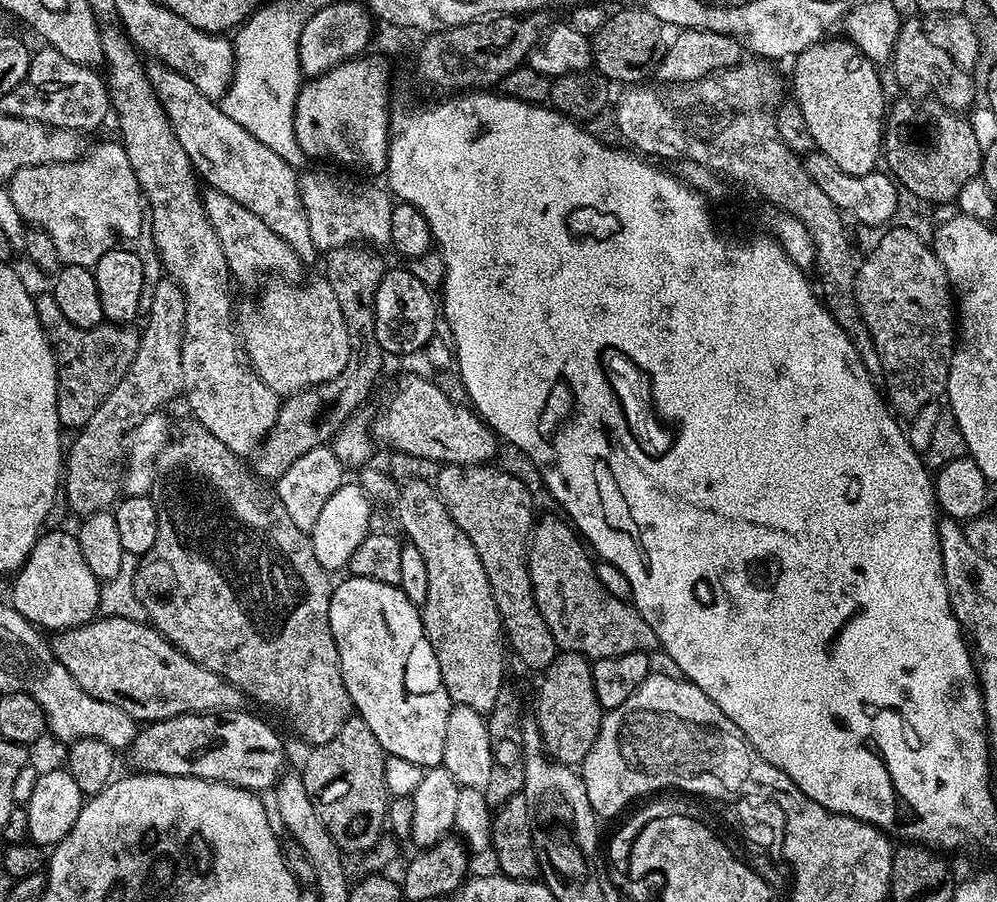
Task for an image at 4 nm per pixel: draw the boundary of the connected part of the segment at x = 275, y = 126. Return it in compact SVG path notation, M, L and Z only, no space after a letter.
M270 4L258 8L234 32L234 47L236 50L236 65L232 75L232 85L224 95L222 107L242 130L254 134L262 146L270 146L278 158L282 158L293 166L300 166L306 160L302 147L295 138L295 106L302 87L302 73L298 62L298 46L300 35L306 19L305 13L300 13L292 4Z

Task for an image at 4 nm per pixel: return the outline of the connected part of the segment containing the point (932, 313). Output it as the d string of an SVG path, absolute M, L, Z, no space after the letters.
M889 227L878 246L859 261L854 286L856 305L870 330L870 338L882 362L882 388L887 403L900 418L916 416L922 406L939 401L945 395L948 367L958 336L958 324L954 319L954 293L948 283L948 275L942 262L938 262L931 243L923 240L920 234L914 228Z

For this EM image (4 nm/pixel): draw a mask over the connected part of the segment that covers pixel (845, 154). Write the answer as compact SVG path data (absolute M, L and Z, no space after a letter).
M825 38L818 44L812 44L807 50L800 53L795 57L794 63L796 64L792 68L792 84L790 80L790 88L796 91L794 96L794 102L802 110L802 118L806 118L806 126L810 126L810 134L812 135L812 143L819 151L825 152L837 166L840 167L841 172L846 174L854 174L855 176L861 176L867 172L877 171L878 164L876 159L881 159L882 156L882 141L886 131L886 123L884 124L884 107L886 107L886 101L882 94L882 89L879 85L879 74L877 65L872 61L866 59L865 56L859 52L847 38L839 38L840 40L832 40L833 38Z

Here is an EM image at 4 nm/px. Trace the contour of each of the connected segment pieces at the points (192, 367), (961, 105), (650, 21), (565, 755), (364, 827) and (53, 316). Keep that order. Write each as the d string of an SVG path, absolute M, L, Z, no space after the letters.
M105 23L100 30L104 64L106 65L106 69L108 68L108 72L106 71L106 83L110 93L110 108L114 113L114 120L116 116L117 122L120 123L121 137L119 136L119 139L122 141L124 149L126 150L126 158L130 158L130 166L134 170L134 178L138 178L138 186L140 187L143 199L146 201L146 212L147 215L151 217L153 224L153 242L156 245L156 252L159 256L159 260L161 264L163 264L163 271L184 289L186 322L184 323L184 341L182 342L182 396L183 399L188 399L188 408L194 415L196 415L195 423L199 425L199 427L205 428L210 434L214 434L214 438L218 438L218 442L222 442L222 446L229 448L235 456L248 458L260 447L260 443L264 441L265 436L268 435L268 432L274 426L274 422L278 418L278 410L280 409L282 400L281 397L277 396L274 390L270 390L270 386L266 386L266 382L262 382L262 378L256 376L255 372L252 371L252 366L248 357L244 354L242 341L238 335L238 324L234 319L234 308L232 312L232 296L228 293L230 273L228 271L228 263L226 262L226 254L222 254L218 238L214 234L214 230L210 226L210 222L204 213L201 181L196 175L195 168L192 167L192 162L186 154L186 150L182 148L182 142L178 142L178 138L170 126L168 115L164 109L164 103L158 98L156 87L152 85L150 78L148 77L145 61L140 61L140 59L142 59L141 53L138 51L136 45L125 36L119 23L111 23L112 24L108 25Z
M905 19L901 23L890 66L898 76L901 89L925 88L928 91L925 93L931 94L939 107L949 108L951 112L967 113L973 107L972 99L978 96L978 89L972 83L971 75L963 72L954 62L954 58L946 54L946 50L938 50L938 46L934 46L934 42L926 38L926 30L919 19Z
M643 7L624 8L621 12L613 11L602 24L598 33L590 38L592 46L592 60L595 71L599 72L606 80L611 83L622 82L624 86L635 86L645 79L644 76L655 69L661 55L662 44L660 48L660 31L662 25L658 18L654 18L654 14L644 11Z
M560 650L539 680L534 719L544 739L545 753L560 764L583 765L586 754L590 754L598 738L605 713L594 692L592 664L582 654Z
M353 714L330 742L317 744L309 752L312 753L302 767L306 794L310 794L314 810L326 822L330 838L334 838L341 853L371 852L385 835L390 799L386 786L386 753L378 738L374 738L374 730L366 726L360 715Z
M50 294L35 297L38 322L46 334L56 363L58 418L65 429L79 430L94 418L94 410L122 382L138 354L140 332L132 326L105 322L93 328L74 326Z

